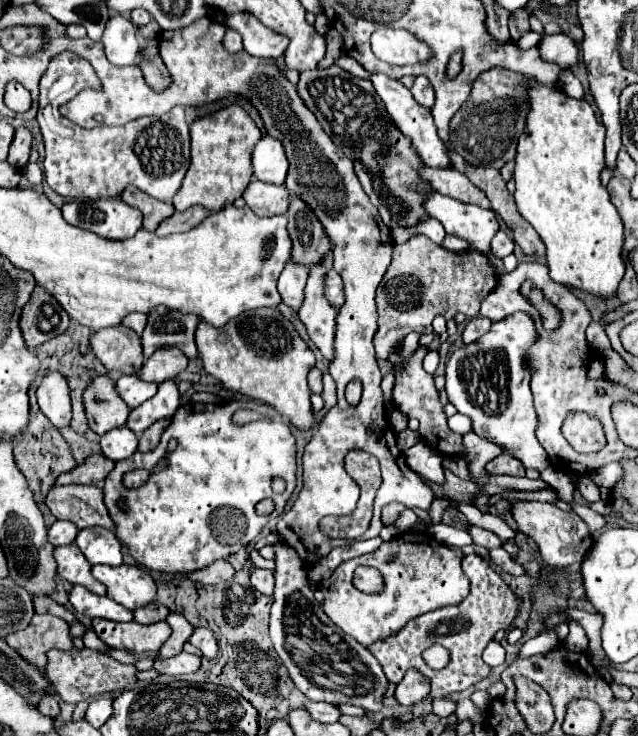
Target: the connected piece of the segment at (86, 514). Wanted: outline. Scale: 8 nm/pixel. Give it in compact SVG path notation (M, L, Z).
M56 485L46 505L56 519L68 519L78 529L92 525L114 529L114 521L110 521L104 505L104 493L96 485Z

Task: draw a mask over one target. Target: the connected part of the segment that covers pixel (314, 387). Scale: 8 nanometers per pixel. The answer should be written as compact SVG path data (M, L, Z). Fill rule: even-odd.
M316 367L310 369L310 373L308 373L308 387L310 387L312 393L320 393L322 391L322 373Z

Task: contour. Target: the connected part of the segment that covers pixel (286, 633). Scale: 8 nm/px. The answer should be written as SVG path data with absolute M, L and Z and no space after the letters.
M278 545L274 561L276 589L270 613L270 637L282 663L288 667L294 685L310 701L340 701L358 705L370 713L380 711L388 679L378 659L328 619L310 589L308 567L300 563L300 557L292 551L292 547Z

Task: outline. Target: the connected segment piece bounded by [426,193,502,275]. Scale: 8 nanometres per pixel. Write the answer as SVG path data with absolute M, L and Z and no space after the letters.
M430 193L428 199L426 199L426 211L444 225L446 233L452 233L460 239L466 239L470 243L470 249L476 249L476 251L484 253L490 259L490 263L496 267L498 275L502 275L502 259L498 259L490 253L490 239L500 229L498 219L496 219L492 209L482 209L478 205L468 205L468 203L462 203L458 199L452 199L452 197L446 197L446 195L440 195L440 193Z

